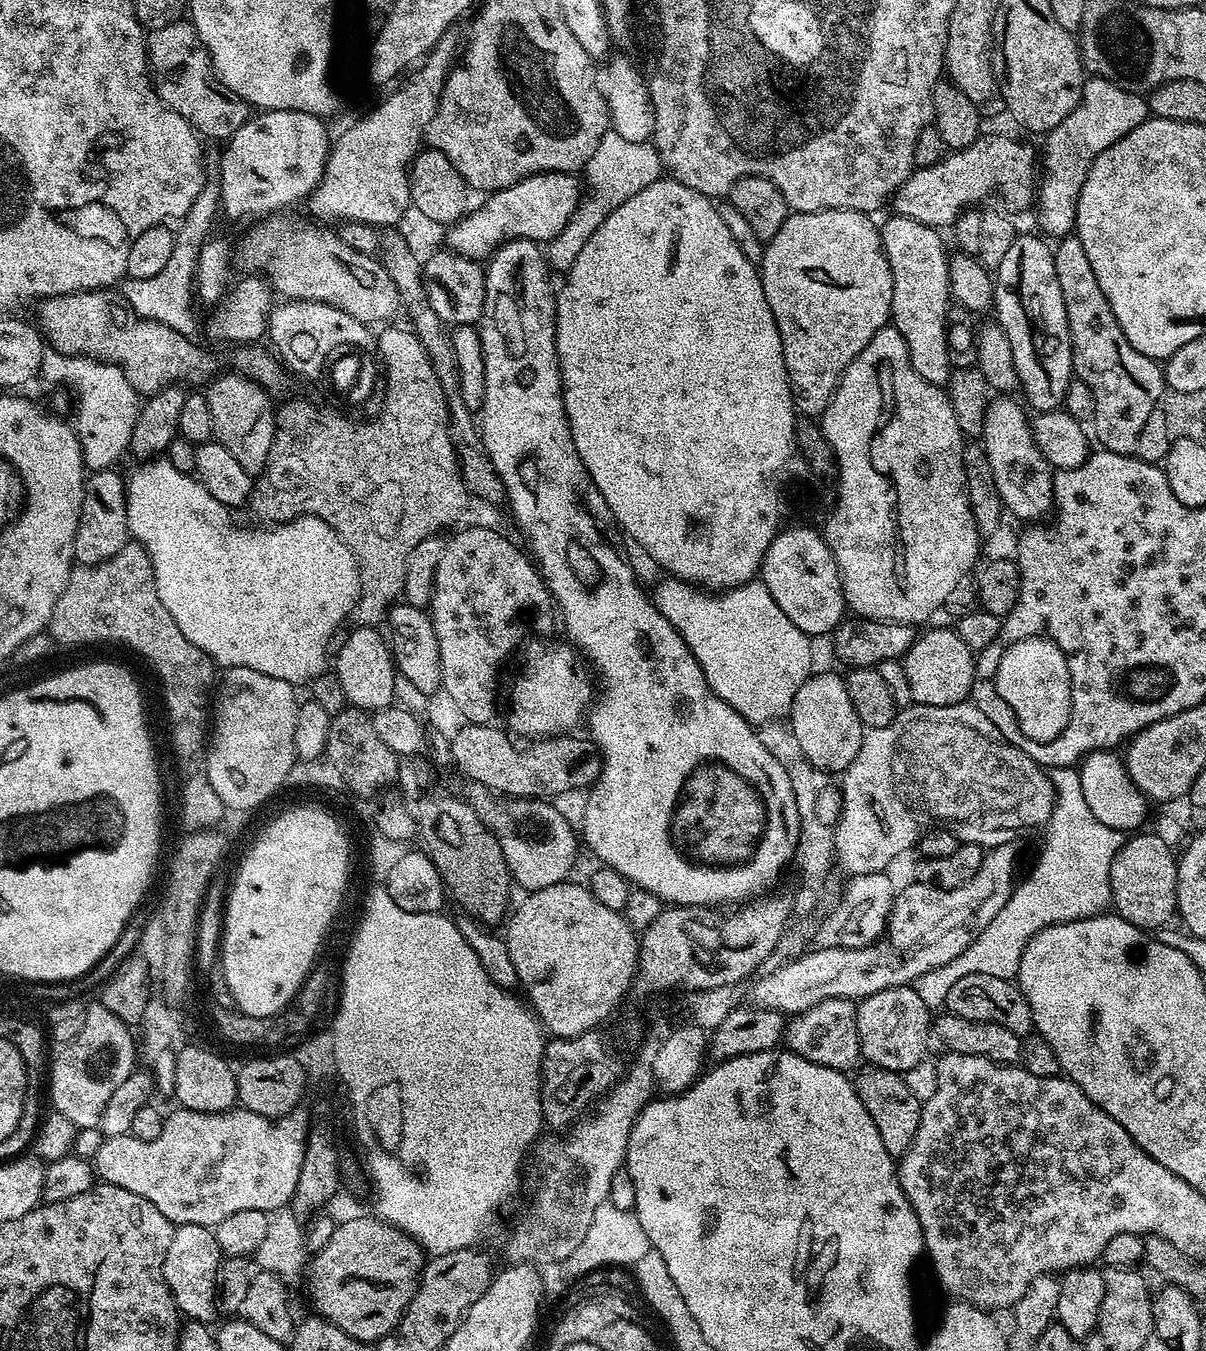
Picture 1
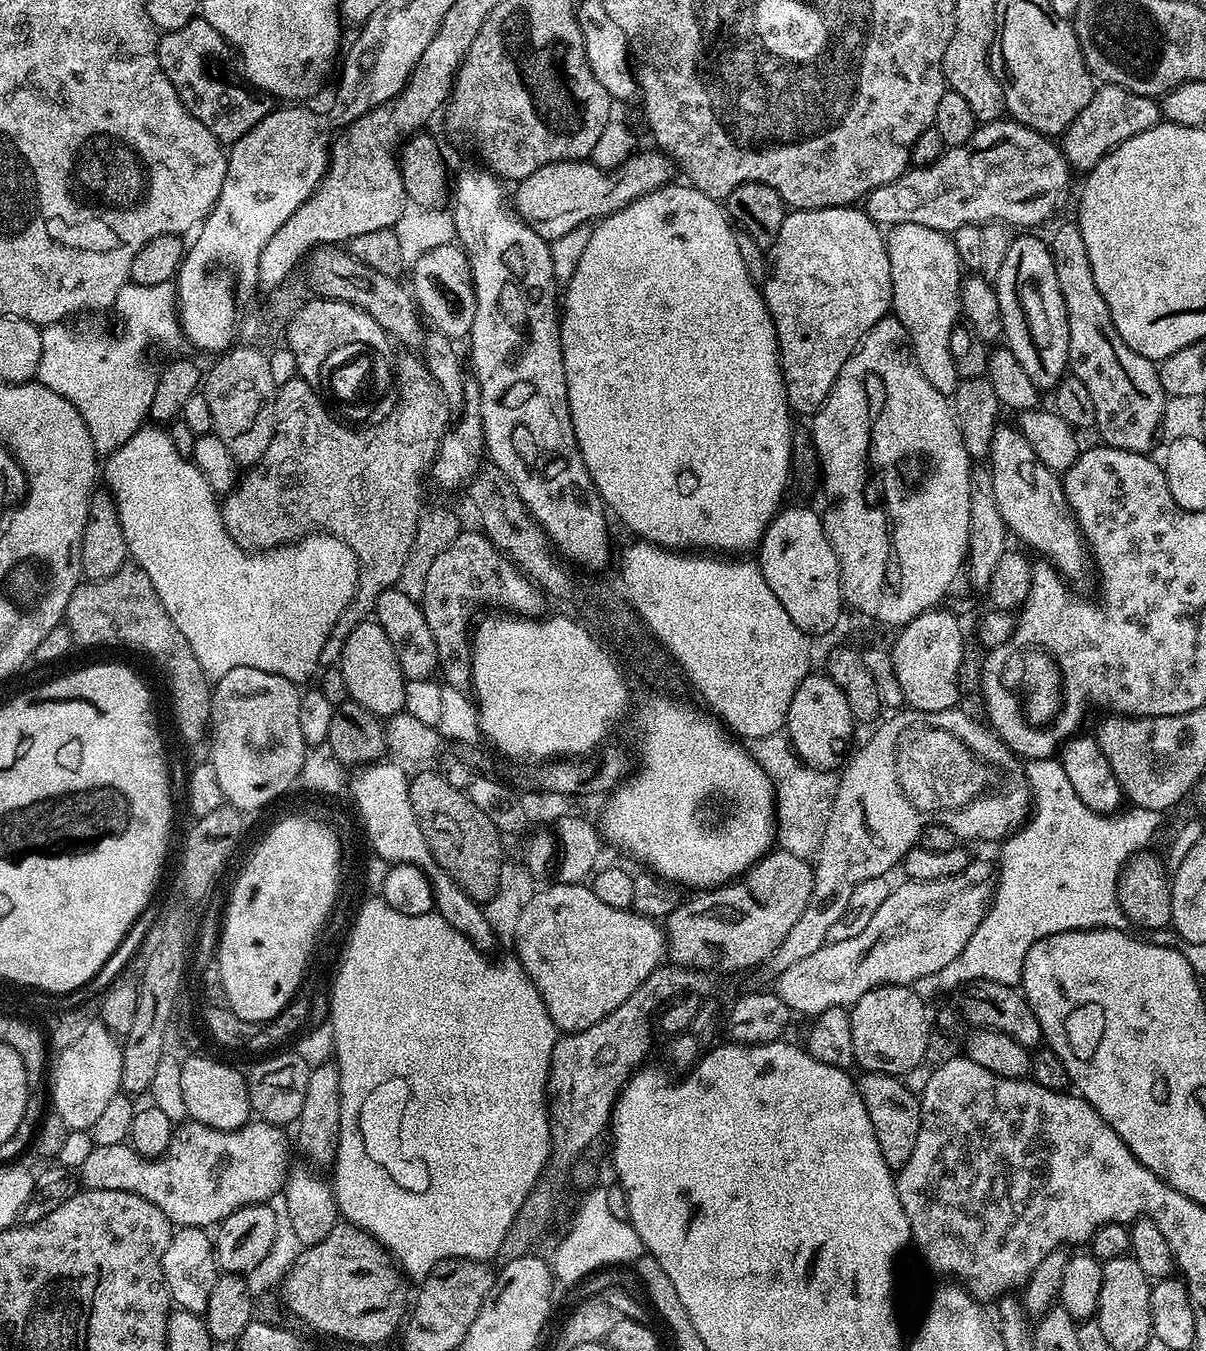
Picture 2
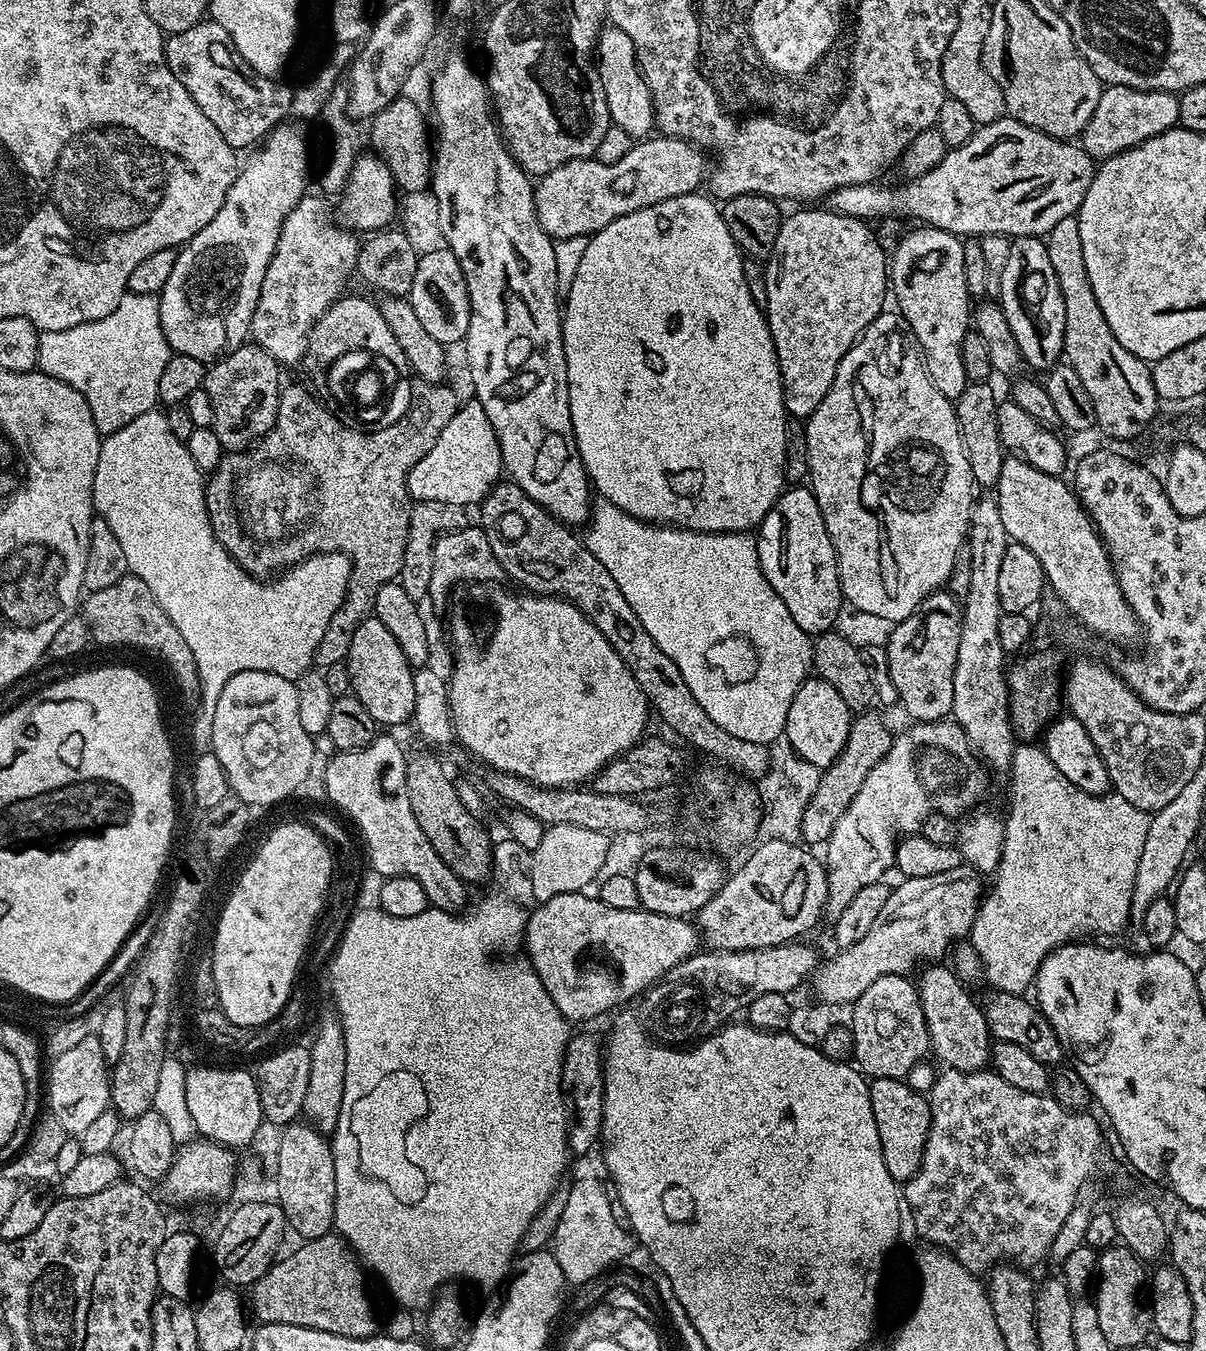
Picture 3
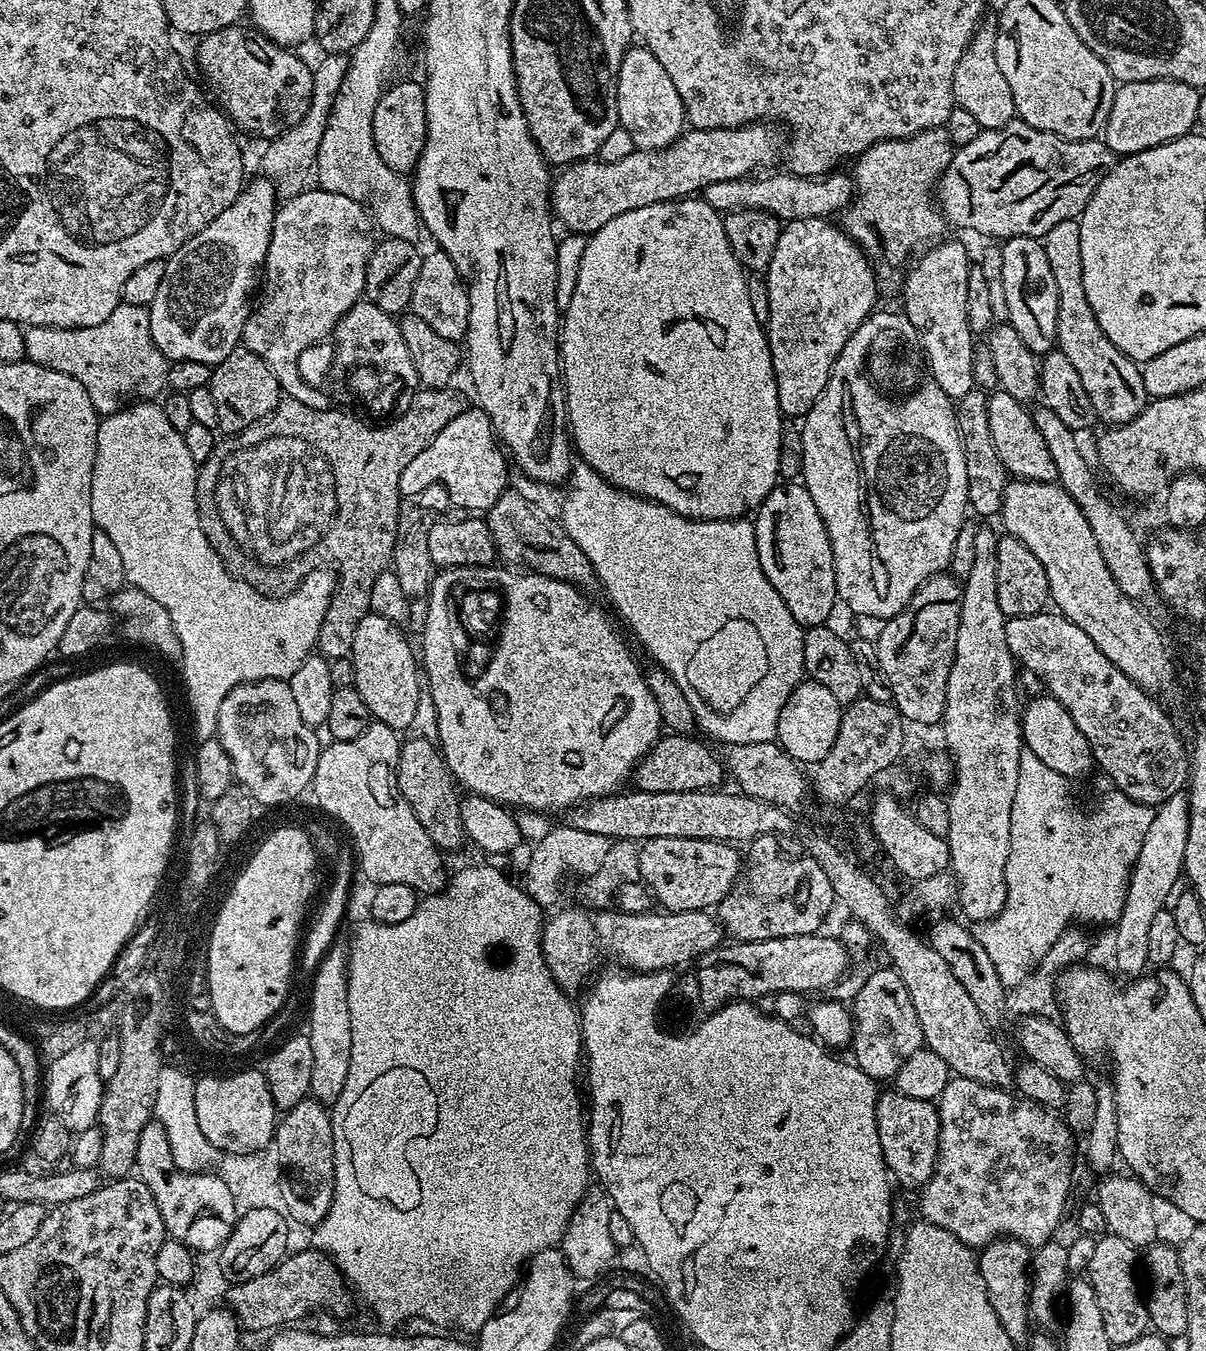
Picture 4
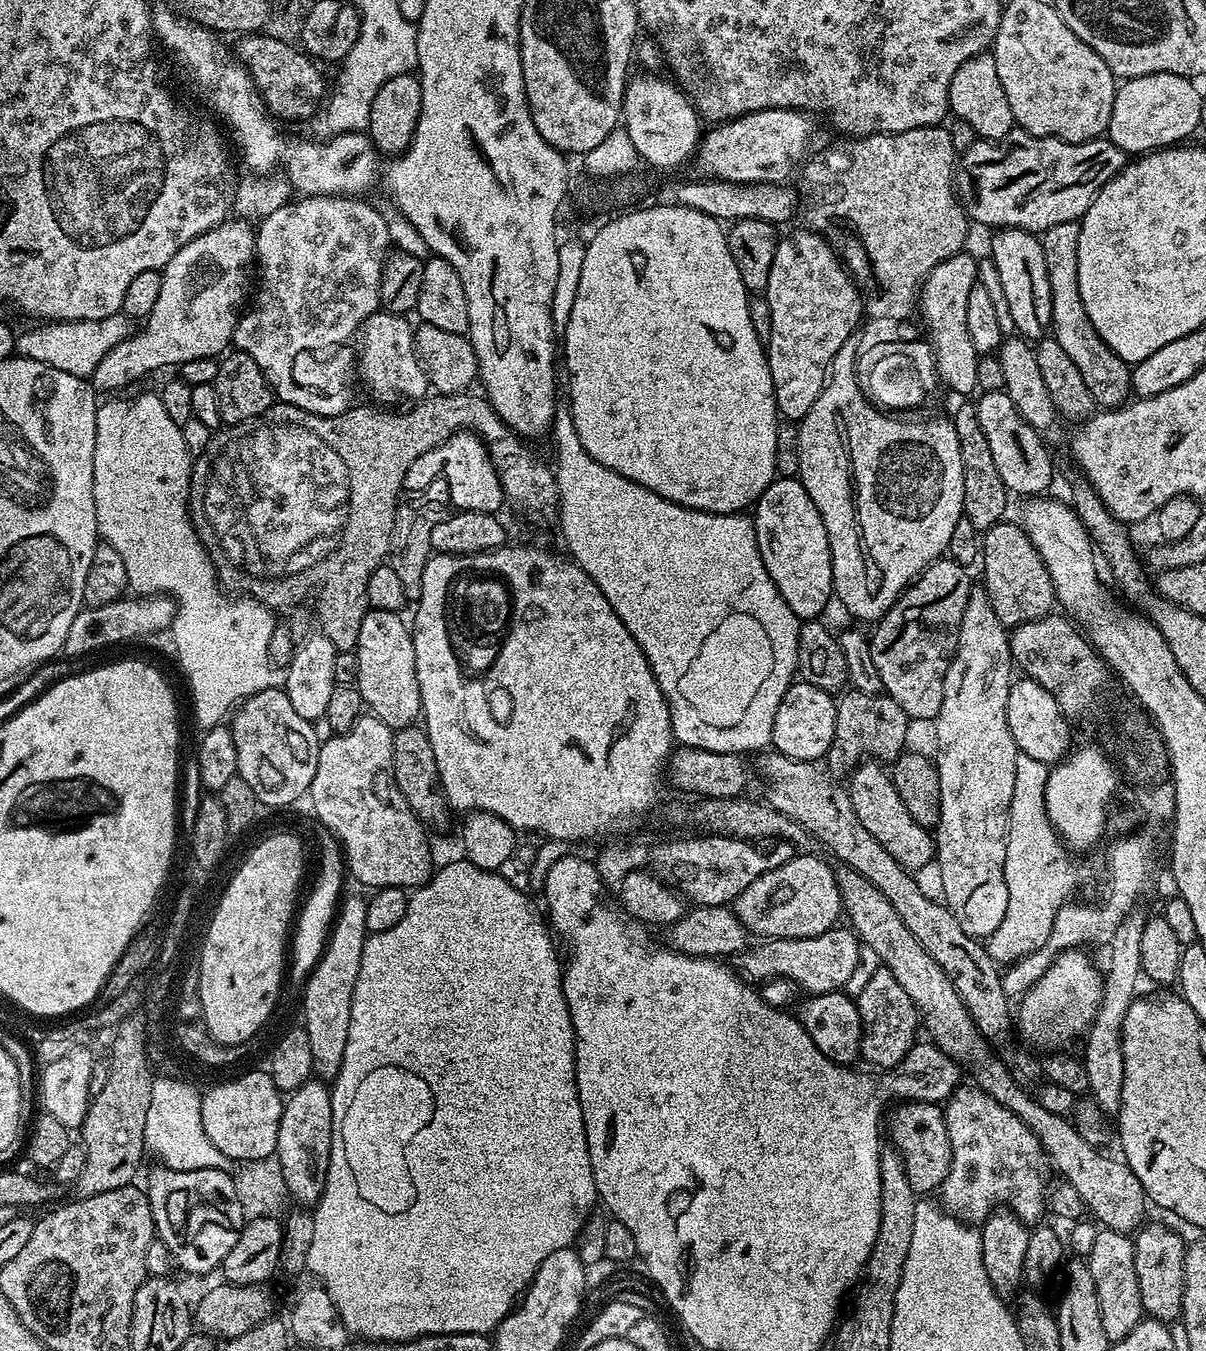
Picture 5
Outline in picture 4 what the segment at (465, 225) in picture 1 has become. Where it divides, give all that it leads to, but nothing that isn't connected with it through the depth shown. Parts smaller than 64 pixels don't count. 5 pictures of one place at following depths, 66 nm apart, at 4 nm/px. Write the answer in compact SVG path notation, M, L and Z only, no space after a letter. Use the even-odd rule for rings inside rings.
M763 123L744 124L740 128L692 128L681 134L678 139L670 146L659 148L656 152L635 151L626 154L626 158L618 158L618 162L608 162L599 158L589 158L586 160L575 161L563 169L564 172L560 177L553 179L550 184L550 212L557 221L568 227L567 231L572 234L591 234L598 231L602 226L606 226L606 222L610 222L610 218L618 218L618 214L626 214L626 210L638 210L642 206L654 206L658 202L666 202L667 200L683 200L685 198L695 197L697 194L703 193L706 186L710 186L714 182L726 182L727 180L743 180L751 177L753 174L759 173L764 163L771 158L776 152L776 140L767 132Z

